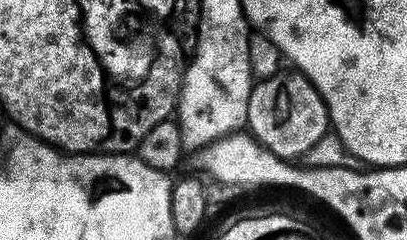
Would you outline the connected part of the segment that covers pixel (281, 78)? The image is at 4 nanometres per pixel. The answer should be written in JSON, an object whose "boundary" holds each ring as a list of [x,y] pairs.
{"boundary":[[[283,69],[277,75],[255,82],[251,86],[245,126],[249,134],[253,135],[262,146],[267,147],[273,155],[278,155],[287,161],[294,161],[302,156],[304,149],[312,149],[312,145],[316,145],[320,137],[327,135],[331,130],[331,125],[326,103],[320,97],[318,90],[305,75],[289,70]]]}

